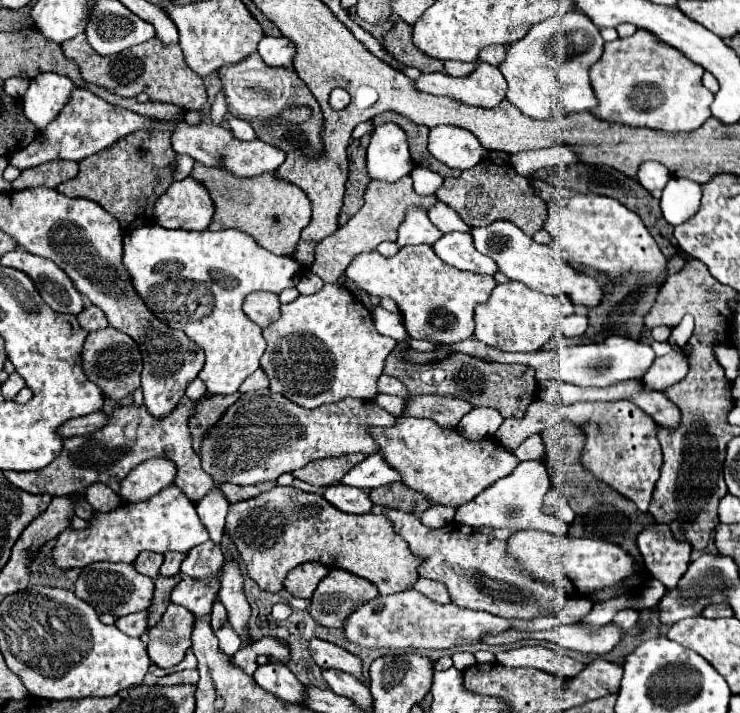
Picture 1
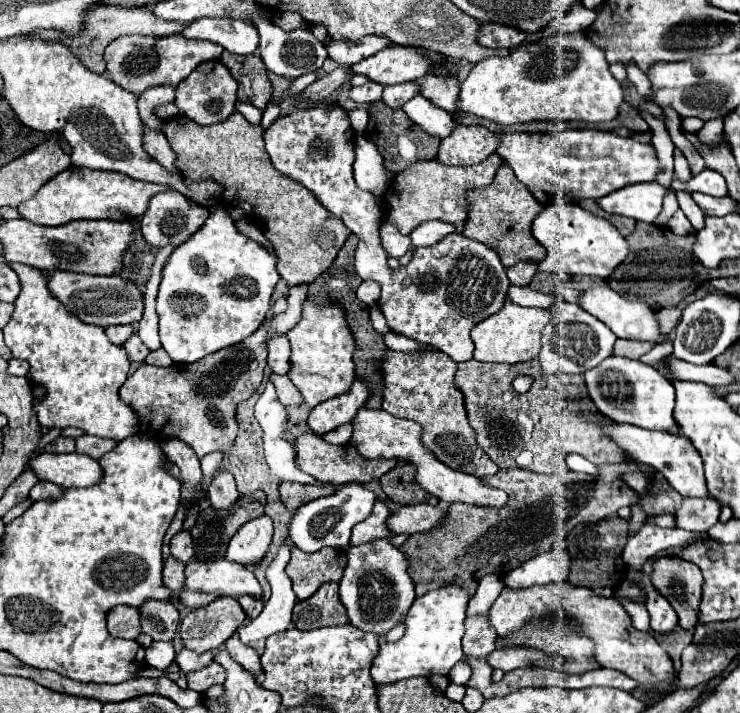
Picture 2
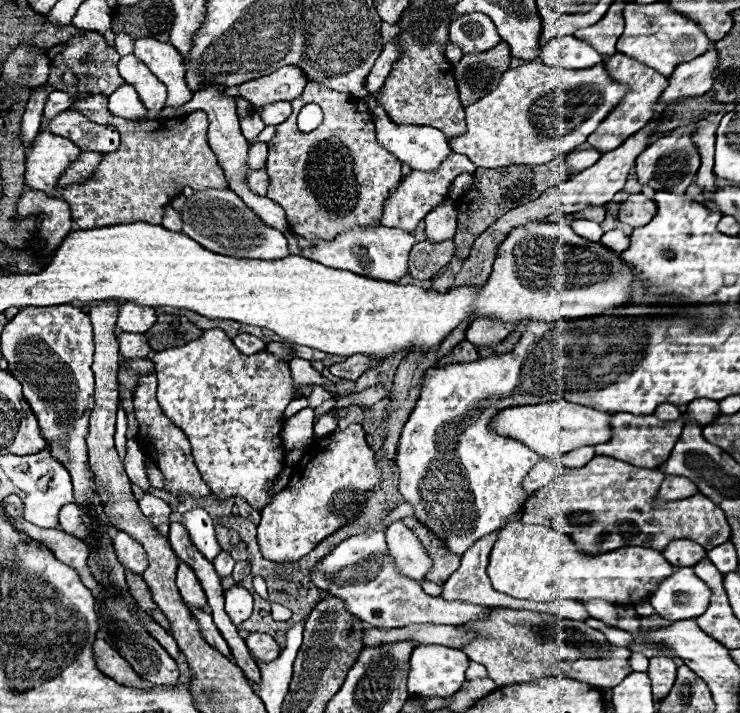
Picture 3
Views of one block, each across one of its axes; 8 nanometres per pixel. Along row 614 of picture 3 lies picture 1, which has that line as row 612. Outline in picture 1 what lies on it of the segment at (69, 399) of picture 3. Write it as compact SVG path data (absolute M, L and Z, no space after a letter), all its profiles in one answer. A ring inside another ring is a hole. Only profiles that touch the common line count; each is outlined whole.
M136 612L136 614L122 616L122 618L118 618L116 628L120 628L128 636L140 638L148 630L148 614L146 612Z

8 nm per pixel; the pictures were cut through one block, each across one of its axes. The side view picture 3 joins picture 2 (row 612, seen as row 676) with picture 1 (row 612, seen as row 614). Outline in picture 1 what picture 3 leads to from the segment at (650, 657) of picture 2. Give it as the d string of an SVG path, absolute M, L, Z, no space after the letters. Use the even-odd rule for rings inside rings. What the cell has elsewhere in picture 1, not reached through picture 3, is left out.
M388 510L386 516L392 520L396 534L400 534L410 544L412 552L424 560L418 570L420 576L442 582L450 592L452 604L460 608L484 610L502 618L532 620L554 614L558 604L568 600L554 584L534 580L514 558L508 558L506 542L500 542L490 534L458 522L430 530L414 514L400 510Z

